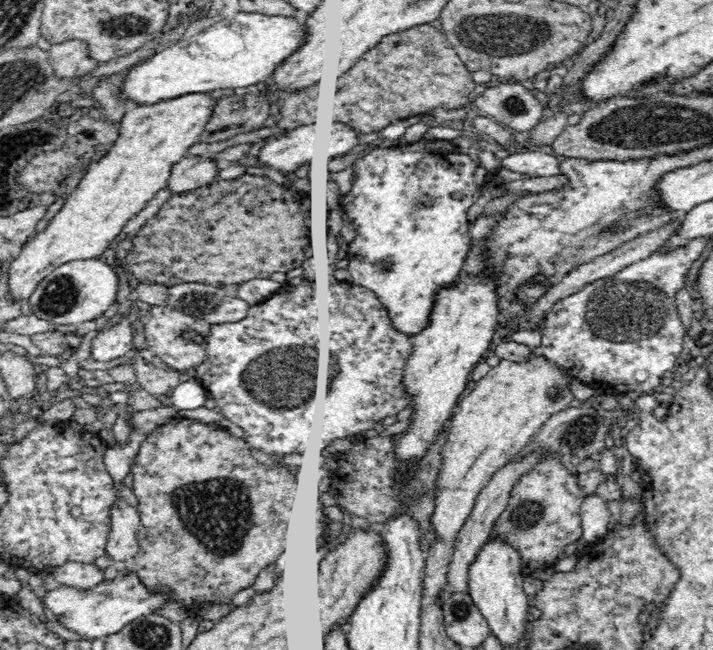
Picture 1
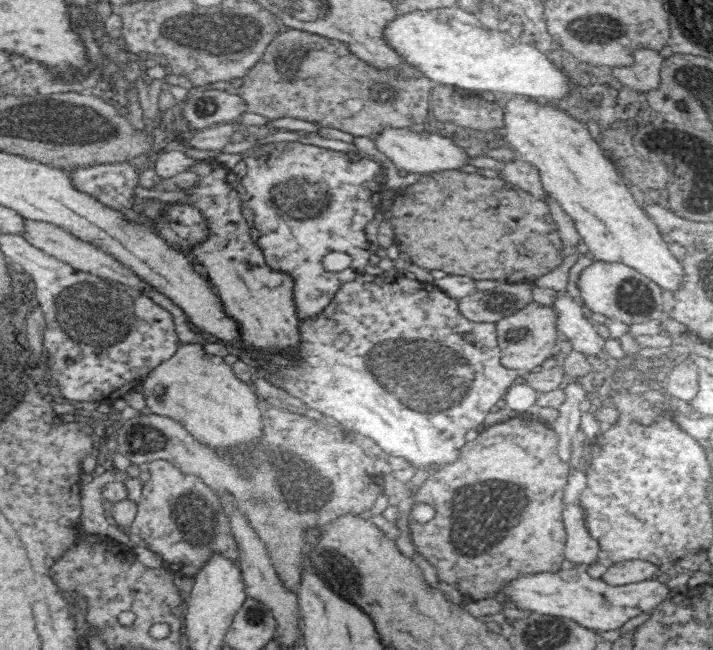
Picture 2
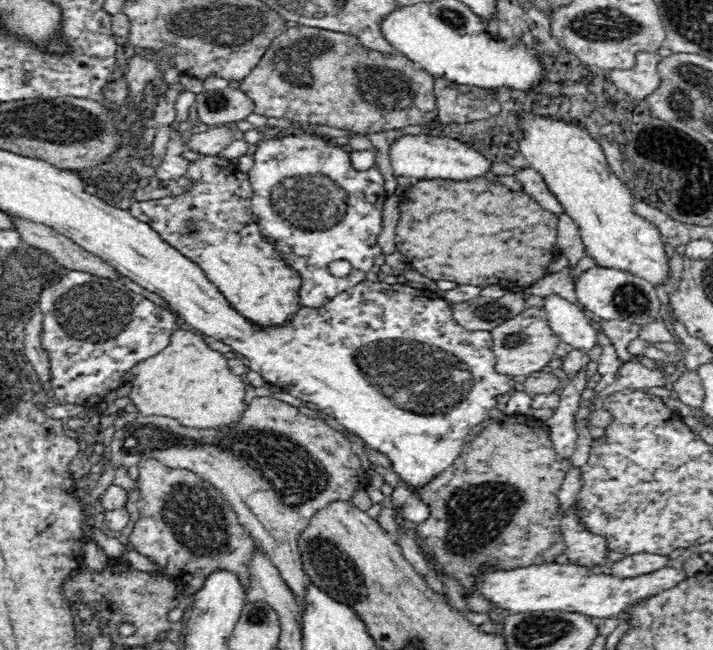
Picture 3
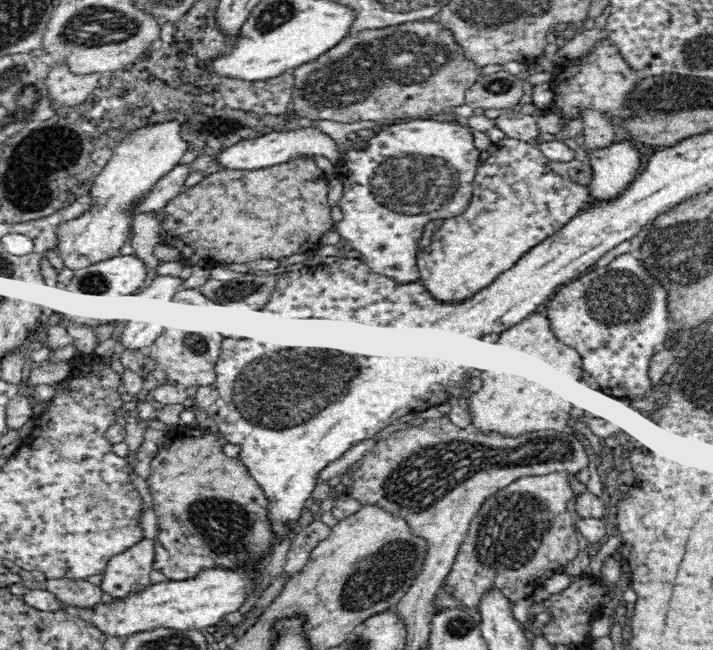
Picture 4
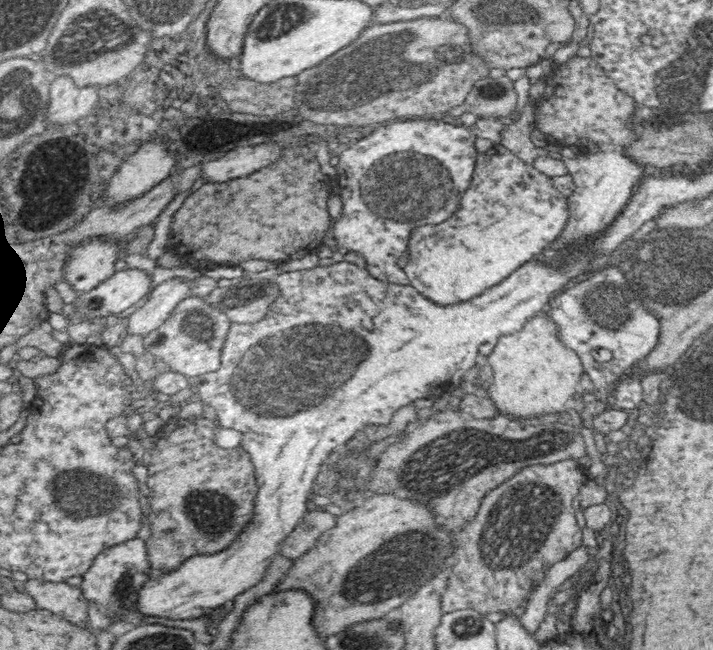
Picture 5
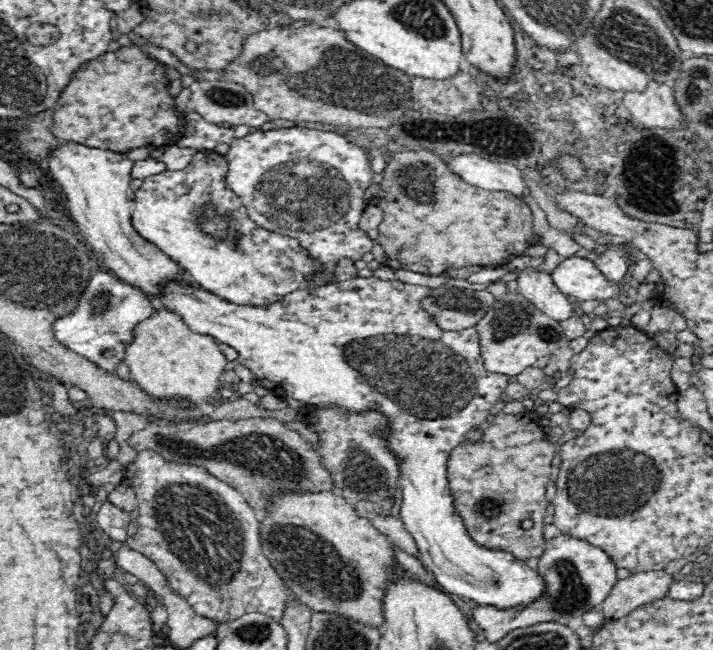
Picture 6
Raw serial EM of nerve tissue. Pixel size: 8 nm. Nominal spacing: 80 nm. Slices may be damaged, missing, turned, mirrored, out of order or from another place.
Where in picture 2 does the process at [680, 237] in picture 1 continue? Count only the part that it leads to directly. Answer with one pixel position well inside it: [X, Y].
[0, 220]

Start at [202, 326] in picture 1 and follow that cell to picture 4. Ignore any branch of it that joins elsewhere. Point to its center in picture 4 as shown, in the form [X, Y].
[188, 350]

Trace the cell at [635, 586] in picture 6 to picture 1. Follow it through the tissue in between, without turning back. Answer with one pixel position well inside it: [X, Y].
[78, 575]

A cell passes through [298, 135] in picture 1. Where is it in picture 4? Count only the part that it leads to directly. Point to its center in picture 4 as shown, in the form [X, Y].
[263, 153]

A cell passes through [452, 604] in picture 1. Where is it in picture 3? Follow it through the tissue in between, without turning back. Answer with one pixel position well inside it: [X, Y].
[254, 635]

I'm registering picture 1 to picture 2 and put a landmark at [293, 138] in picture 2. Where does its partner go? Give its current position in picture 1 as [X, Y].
[426, 135]

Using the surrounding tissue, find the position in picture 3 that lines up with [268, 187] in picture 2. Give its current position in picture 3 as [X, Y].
[276, 191]

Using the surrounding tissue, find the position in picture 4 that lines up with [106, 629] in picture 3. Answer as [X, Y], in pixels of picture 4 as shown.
[603, 633]

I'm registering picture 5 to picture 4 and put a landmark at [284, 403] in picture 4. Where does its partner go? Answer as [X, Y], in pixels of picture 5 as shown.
[286, 387]

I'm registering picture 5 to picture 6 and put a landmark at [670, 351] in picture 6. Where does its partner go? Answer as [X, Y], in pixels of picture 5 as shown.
[35, 365]

